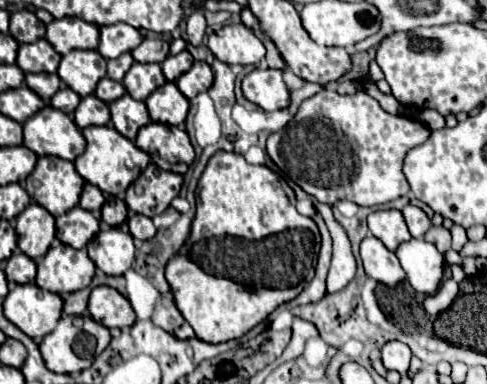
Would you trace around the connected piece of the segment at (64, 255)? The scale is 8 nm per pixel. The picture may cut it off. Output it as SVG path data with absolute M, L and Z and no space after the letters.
M55 240L37 264L35 282L47 292L75 292L85 288L95 274L95 264L85 250L75 250Z

